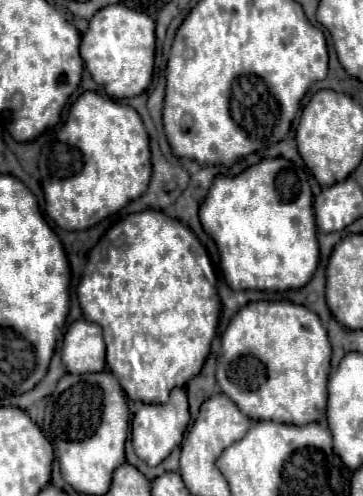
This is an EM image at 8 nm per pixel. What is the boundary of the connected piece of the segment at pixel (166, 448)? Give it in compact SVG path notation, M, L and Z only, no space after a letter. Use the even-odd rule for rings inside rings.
M175 388L171 392L171 400L167 404L143 404L139 412L135 412L133 422L131 422L131 436L133 436L133 448L135 454L147 462L149 466L161 464L175 446L181 444L183 432L189 424L189 404L187 404L187 394L183 388Z

